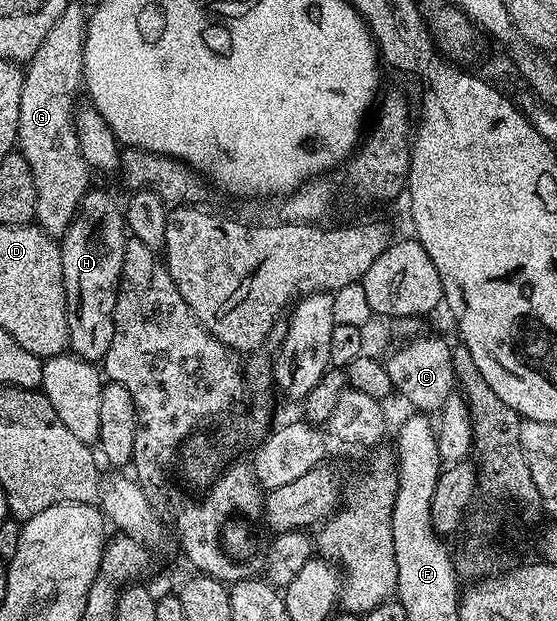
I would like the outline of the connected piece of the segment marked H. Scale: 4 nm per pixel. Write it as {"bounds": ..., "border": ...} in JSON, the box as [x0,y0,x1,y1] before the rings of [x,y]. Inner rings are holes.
{"bounds":[60,190,127,361],"border":[[[90,190],[85,193],[77,207],[77,217],[71,222],[65,235],[60,237],[61,265],[63,266],[63,290],[67,306],[68,351],[79,360],[104,361],[107,350],[111,350],[111,338],[115,338],[115,302],[117,287],[121,281],[121,267],[125,257],[127,229],[122,209],[105,192]]]}

